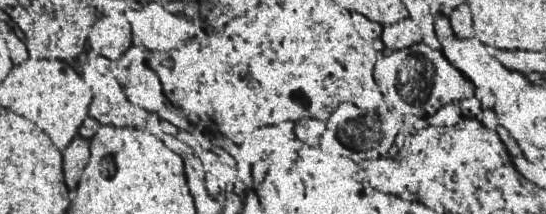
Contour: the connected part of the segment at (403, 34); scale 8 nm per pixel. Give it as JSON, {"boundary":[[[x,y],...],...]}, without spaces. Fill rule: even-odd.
{"boundary":[[[403,19],[399,23],[385,25],[381,39],[389,49],[405,49],[405,47],[411,47],[415,43],[421,43],[423,33],[413,23],[413,19]]]}

